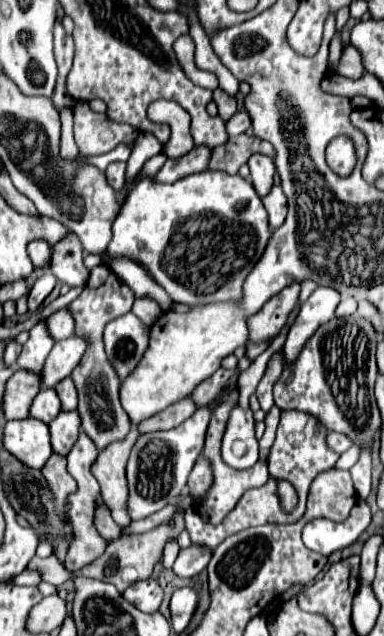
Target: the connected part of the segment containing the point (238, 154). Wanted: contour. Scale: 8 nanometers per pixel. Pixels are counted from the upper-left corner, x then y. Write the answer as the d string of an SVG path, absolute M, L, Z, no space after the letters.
M240 134L228 138L226 144L212 148L212 158L208 162L208 170L224 170L228 174L238 174L238 168L248 162L252 154L264 154L274 158L276 150L270 142L250 136L250 134Z

